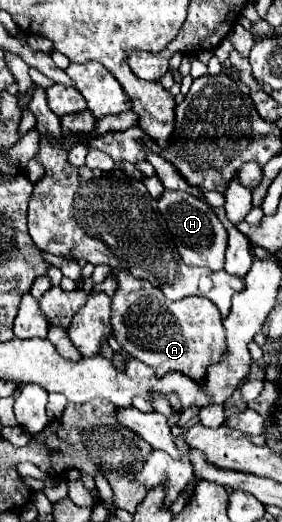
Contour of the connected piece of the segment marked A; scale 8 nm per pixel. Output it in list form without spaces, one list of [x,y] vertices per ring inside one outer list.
[[[114,271],[112,277],[118,289],[112,297],[112,329],[118,345],[128,351],[130,357],[146,363],[158,377],[168,371],[180,371],[192,379],[202,379],[206,367],[216,363],[226,351],[224,321],[206,297],[186,297],[170,301],[144,279],[134,277],[128,271]]]

